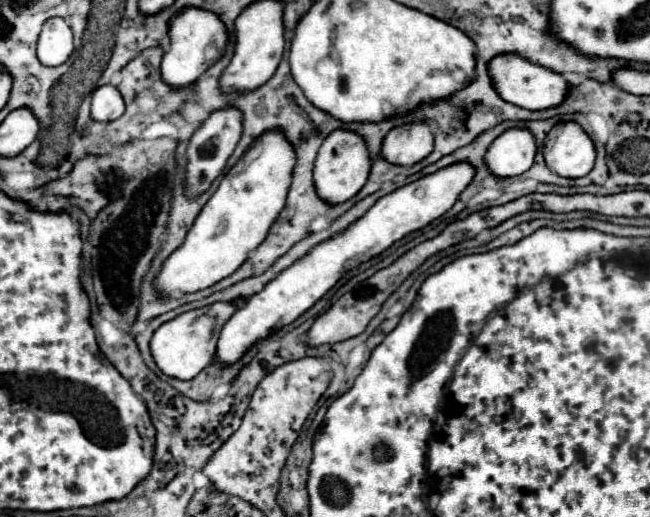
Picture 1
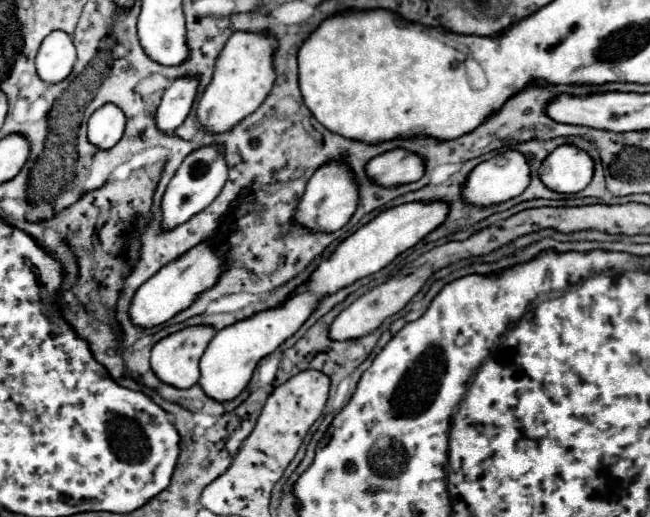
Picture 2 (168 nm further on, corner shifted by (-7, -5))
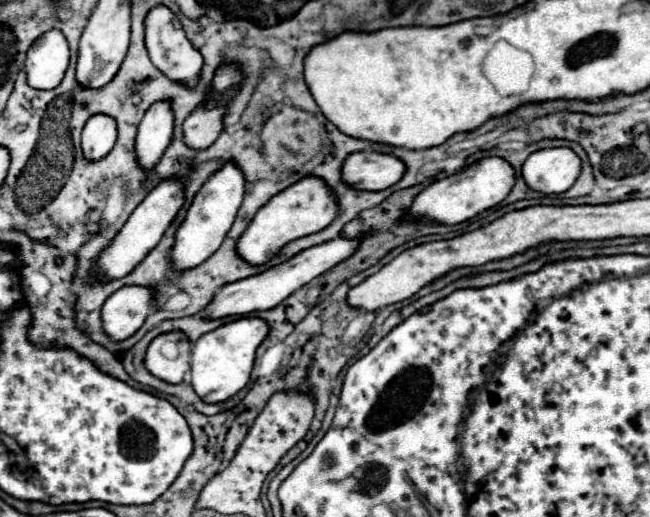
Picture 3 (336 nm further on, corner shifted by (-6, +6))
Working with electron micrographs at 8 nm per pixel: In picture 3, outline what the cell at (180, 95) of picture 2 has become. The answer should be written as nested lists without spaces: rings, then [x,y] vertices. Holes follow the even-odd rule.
[[[158,100],[144,114],[144,120],[140,122],[136,136],[136,158],[142,168],[150,170],[158,164],[166,146],[172,142],[172,132],[172,104],[168,104],[168,100]]]

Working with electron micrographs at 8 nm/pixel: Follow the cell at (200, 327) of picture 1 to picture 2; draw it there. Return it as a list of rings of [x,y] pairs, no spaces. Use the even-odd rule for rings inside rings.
[[[187,327],[183,331],[177,331],[173,335],[167,335],[155,347],[151,349],[151,369],[153,373],[167,385],[173,385],[177,389],[189,389],[199,381],[199,359],[213,339],[215,329],[213,327]]]

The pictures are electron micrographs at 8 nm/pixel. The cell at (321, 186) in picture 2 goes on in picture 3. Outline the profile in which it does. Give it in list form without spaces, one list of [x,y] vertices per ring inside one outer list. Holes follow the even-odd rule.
[[[304,176],[290,188],[276,194],[266,206],[258,210],[242,238],[238,240],[238,254],[250,264],[264,264],[268,262],[284,244],[324,230],[340,212],[336,198],[328,192],[328,184],[320,180],[320,176]]]

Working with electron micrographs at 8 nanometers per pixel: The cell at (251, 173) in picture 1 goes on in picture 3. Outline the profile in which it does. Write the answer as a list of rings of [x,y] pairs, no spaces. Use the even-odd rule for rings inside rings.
[[[120,288],[102,308],[102,324],[112,340],[132,336],[152,312],[152,292],[148,288]]]

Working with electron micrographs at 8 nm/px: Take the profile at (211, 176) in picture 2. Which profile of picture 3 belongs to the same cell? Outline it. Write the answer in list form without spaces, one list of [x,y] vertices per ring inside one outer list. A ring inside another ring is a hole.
[[[164,180],[164,184],[158,184],[142,200],[142,204],[132,212],[132,216],[128,218],[124,228],[118,232],[114,242],[98,256],[98,262],[94,266],[98,276],[106,282],[106,280],[122,278],[128,272],[132,272],[144,260],[144,256],[160,242],[160,238],[164,236],[164,232],[168,230],[168,226],[176,218],[176,212],[180,212],[180,208],[184,206],[184,202],[186,202],[184,188],[180,188],[180,184],[176,184],[176,180]]]

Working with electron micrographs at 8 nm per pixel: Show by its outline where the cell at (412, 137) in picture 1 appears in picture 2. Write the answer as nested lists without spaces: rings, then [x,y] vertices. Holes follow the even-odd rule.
[[[393,149],[385,155],[373,157],[365,165],[365,175],[379,187],[391,189],[419,181],[425,173],[425,163],[405,149]]]

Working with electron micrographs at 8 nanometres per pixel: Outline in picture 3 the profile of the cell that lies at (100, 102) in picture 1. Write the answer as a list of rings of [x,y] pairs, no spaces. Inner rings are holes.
[[[96,114],[90,116],[82,130],[82,152],[88,160],[98,160],[106,156],[116,142],[116,120],[112,116]]]

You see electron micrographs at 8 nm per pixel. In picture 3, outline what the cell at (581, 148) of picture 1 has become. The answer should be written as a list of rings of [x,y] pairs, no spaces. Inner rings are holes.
[[[566,146],[532,152],[522,166],[526,184],[546,194],[566,192],[578,180],[580,172],[582,160],[572,148]]]

